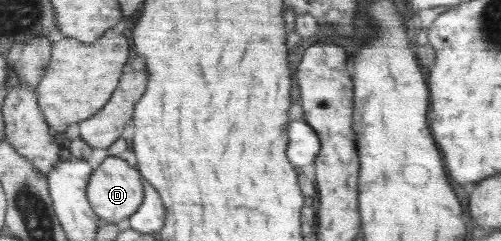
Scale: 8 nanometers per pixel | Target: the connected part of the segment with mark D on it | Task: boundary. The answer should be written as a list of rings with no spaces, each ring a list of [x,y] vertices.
[[[107,157],[97,168],[92,178],[89,179],[87,195],[92,210],[96,212],[101,221],[101,225],[108,223],[118,223],[122,219],[128,218],[139,209],[143,201],[143,176],[140,171],[129,165],[125,159],[119,157]]]

